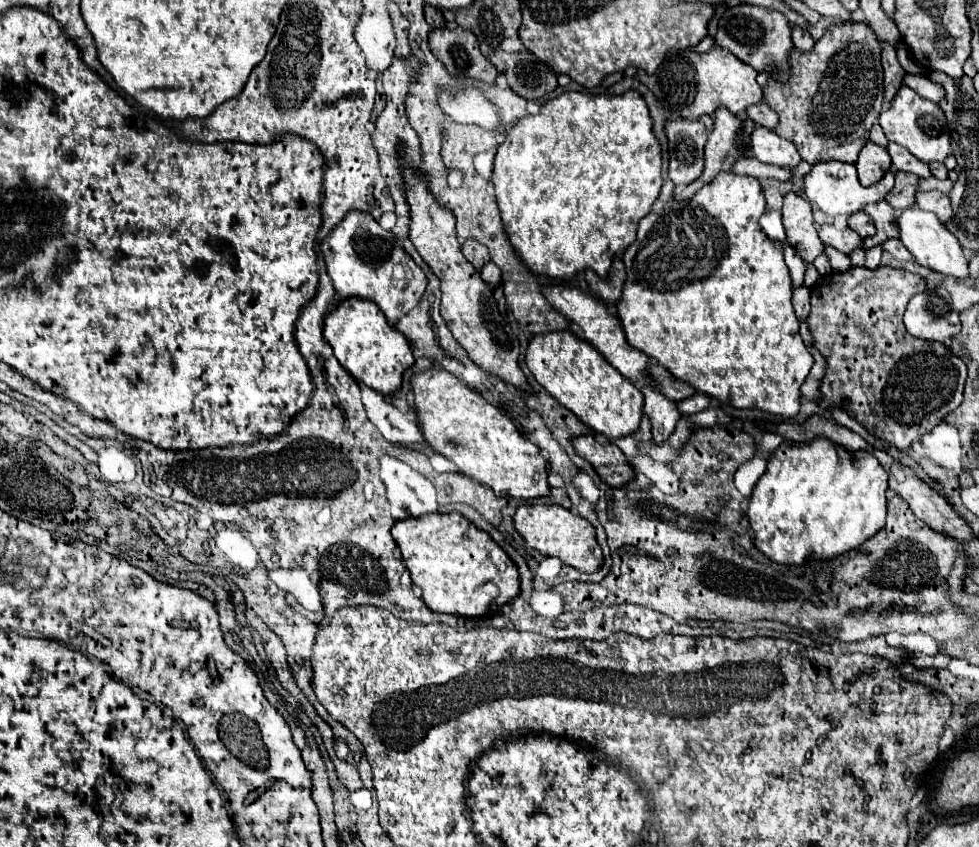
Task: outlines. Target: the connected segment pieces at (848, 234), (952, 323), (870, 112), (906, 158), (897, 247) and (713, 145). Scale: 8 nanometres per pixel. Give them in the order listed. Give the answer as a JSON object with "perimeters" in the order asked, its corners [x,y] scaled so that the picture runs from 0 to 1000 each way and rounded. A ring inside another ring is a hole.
{"perimeters":[[[[842,263],[840,266],[838,282],[840,282],[840,287],[844,292],[852,292],[862,301],[866,301],[868,296],[872,296],[874,292],[880,289],[880,282],[878,282],[876,275],[868,273],[866,268],[864,270],[854,270],[850,263]]],[[[964,339],[948,341],[930,353],[923,370],[925,391],[938,400],[968,405],[979,396],[983,381]]],[[[866,25],[858,32],[848,32],[844,41],[831,53],[829,60],[819,63],[815,58],[807,65],[809,91],[807,100],[797,100],[795,96],[784,96],[780,105],[782,122],[795,133],[797,145],[793,150],[793,159],[807,164],[817,185],[827,195],[840,192],[844,188],[856,188],[862,192],[874,192],[874,185],[883,169],[887,166],[887,157],[891,148],[897,143],[901,131],[901,77],[899,77],[899,51],[893,37],[878,25]]],[[[907,169],[905,176],[907,176],[907,181],[909,181],[909,185],[911,185],[911,192],[913,192],[913,197],[915,197],[917,202],[927,202],[927,204],[934,204],[934,207],[938,207],[938,209],[942,209],[942,211],[950,209],[948,195],[946,195],[944,190],[936,188],[925,174],[921,174],[921,171],[917,171],[917,169]]],[[[905,282],[901,287],[901,294],[905,294],[909,301],[913,301],[917,308],[930,308],[932,301],[925,296],[925,292],[921,289],[919,282]]],[[[735,126],[729,133],[729,155],[723,159],[719,202],[711,214],[707,214],[695,228],[688,230],[691,237],[705,235],[711,226],[715,226],[719,218],[723,218],[735,202],[748,200],[750,190],[758,185],[752,176],[752,162],[754,162],[756,150],[758,150],[758,143],[752,136],[748,136],[746,131],[742,131],[740,126]]]]}

